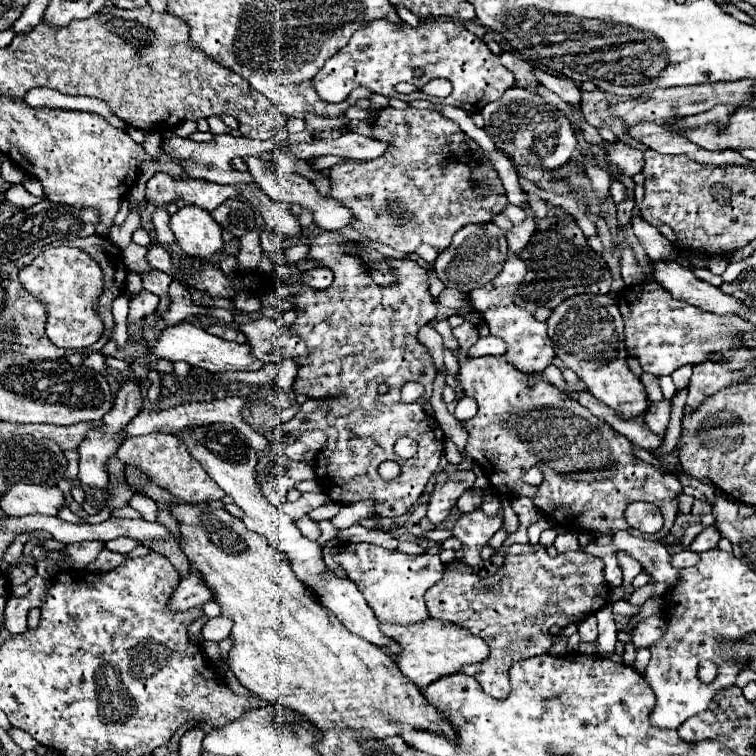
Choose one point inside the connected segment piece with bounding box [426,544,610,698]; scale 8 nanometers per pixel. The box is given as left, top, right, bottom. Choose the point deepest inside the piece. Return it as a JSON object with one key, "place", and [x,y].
{"place":[512,610]}

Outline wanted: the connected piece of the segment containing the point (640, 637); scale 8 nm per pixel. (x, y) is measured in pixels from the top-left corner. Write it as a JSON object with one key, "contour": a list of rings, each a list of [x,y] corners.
{"contour":[[[656,614],[638,622],[632,628],[632,644],[634,648],[650,648],[664,634],[666,634],[666,620],[660,614]]]}

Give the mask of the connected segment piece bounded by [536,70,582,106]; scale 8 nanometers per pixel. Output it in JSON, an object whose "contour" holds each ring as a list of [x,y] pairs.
{"contour":[[[536,70],[536,78],[540,84],[544,84],[548,90],[556,92],[564,102],[568,104],[574,104],[578,106],[582,102],[582,92],[578,88],[576,82],[568,80],[568,78],[558,78],[558,76],[552,76],[548,72],[542,72],[542,70]]]}

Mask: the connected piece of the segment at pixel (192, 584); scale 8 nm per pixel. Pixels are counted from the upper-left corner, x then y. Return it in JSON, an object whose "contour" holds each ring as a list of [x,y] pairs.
{"contour":[[[190,570],[190,574],[186,578],[182,578],[178,588],[174,590],[170,608],[172,610],[188,610],[194,606],[202,606],[212,598],[214,598],[214,590],[208,588],[206,582],[202,582],[198,572]]]}

